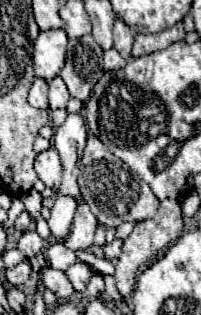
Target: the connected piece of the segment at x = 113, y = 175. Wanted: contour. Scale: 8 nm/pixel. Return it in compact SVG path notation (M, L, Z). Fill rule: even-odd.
M88 135L86 149L82 155L82 173L78 177L78 185L82 191L82 199L88 203L92 213L96 215L98 223L104 227L118 227L126 221L140 223L146 219L152 219L158 209L158 197L142 183L140 175L136 171L130 171L120 159L114 159L110 151L102 145L102 141L96 135Z

